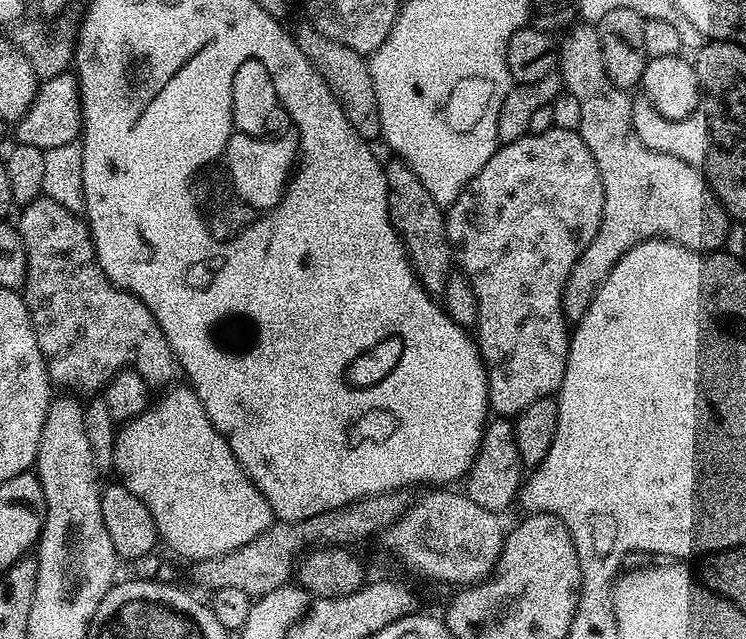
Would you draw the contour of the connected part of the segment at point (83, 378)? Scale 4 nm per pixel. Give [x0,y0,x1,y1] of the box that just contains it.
[18,194,181,394]

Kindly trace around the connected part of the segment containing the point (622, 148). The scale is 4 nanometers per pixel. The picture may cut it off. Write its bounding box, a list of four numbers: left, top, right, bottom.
[558,22,730,322]

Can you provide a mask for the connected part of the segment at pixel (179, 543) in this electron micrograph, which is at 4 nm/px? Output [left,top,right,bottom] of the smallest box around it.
[111,386,274,562]

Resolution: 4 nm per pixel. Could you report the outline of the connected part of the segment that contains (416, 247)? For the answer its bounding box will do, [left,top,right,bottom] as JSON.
[384,158,454,294]

